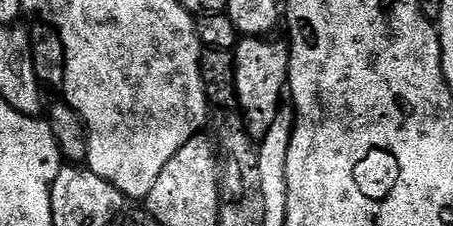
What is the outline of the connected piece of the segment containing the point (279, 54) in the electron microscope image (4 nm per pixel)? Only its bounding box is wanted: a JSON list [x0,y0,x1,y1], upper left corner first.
[234,37,290,140]

